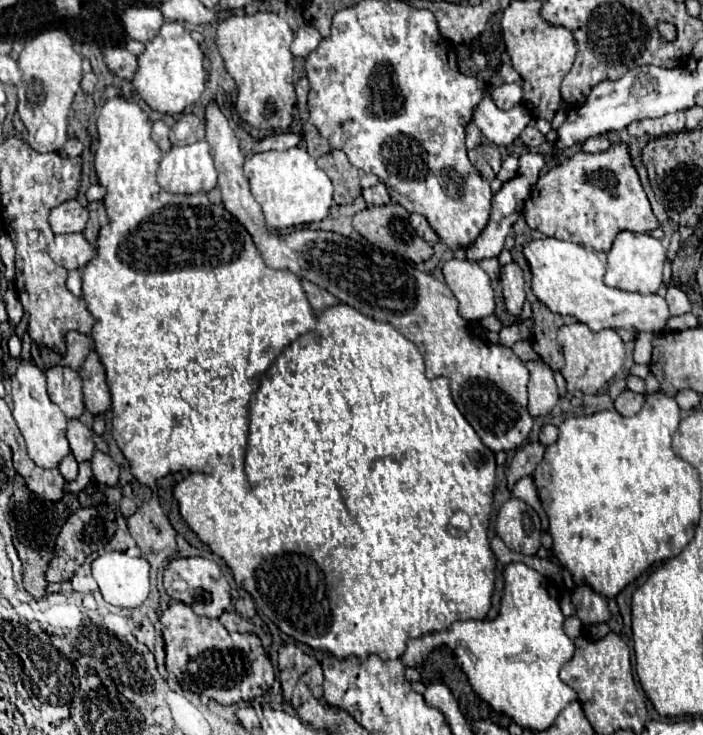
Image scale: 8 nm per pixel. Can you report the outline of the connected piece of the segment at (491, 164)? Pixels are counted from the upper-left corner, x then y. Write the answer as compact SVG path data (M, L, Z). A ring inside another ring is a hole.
M480 145L472 151L468 151L468 157L486 181L492 181L497 176L503 162L503 158L495 145Z

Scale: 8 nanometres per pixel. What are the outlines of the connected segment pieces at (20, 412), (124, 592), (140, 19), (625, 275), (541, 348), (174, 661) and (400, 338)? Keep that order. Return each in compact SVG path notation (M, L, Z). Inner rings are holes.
M20 363L14 379L12 379L12 399L14 399L14 419L18 429L26 441L26 449L30 459L42 469L54 469L60 461L70 455L68 439L66 439L66 417L64 413L50 401L46 393L46 377L34 363Z
M110 551L92 563L102 597L116 607L140 607L150 591L150 565L144 557L128 557L126 553Z
M130 7L120 19L124 23L126 35L142 43L152 41L164 23L158 7Z
M622 231L622 233L618 233L618 237L608 253L608 269L604 275L604 283L608 283L608 287L616 287L622 291L654 295L654 293L658 293L658 289L662 285L664 259L666 259L666 251L658 239L650 237L648 233Z
M536 301L536 303L532 303L532 319L534 319L534 335L532 335L534 351L554 371L560 371L564 367L564 357L562 357L562 353L558 349L556 333L564 325L562 317L548 311L544 307L544 303Z
M172 601L155 628L164 635L166 669L192 693L214 699L220 705L252 701L264 695L275 681L275 672L258 635L228 633L218 619L200 617L186 603Z
M340 303L340 305L334 305L330 307L328 311L324 311L322 315L316 315L316 323L318 323L318 331L314 333L306 333L302 335L298 341L290 343L280 355L278 359L272 363L272 367L268 371L262 371L250 385L252 385L252 395L250 401L248 401L248 441L246 441L246 451L244 451L244 477L238 477L238 479L226 479L226 477L220 477L220 475L208 475L208 473L200 473L200 471L178 471L182 473L183 479L174 487L174 497L180 505L180 515L184 517L184 521L190 525L190 529L198 535L198 539L206 545L210 545L212 553L220 555L226 565L232 569L234 573L234 581L238 587L242 587L244 591L248 591L252 597L254 597L254 603L262 609L262 613L280 629L284 631L286 635L294 637L296 641L300 643L306 643L310 645L312 649L320 649L320 651L328 651L332 655L336 655L338 659L344 659L348 655L354 655L358 659L366 659L368 655L376 653L380 655L384 661L386 659L398 659L404 651L406 651L406 641L410 637L420 637L424 633L430 633L430 631L446 631L454 621L460 621L460 619L484 619L490 605L492 605L492 591L494 591L494 555L490 551L490 545L488 545L488 517L490 517L490 509L492 509L492 495L494 495L494 481L496 481L496 461L494 461L494 453L484 447L484 443L480 441L480 437L476 435L476 431L472 429L472 425L464 419L464 415L458 411L458 407L454 405L452 401L452 395L450 395L450 381L448 379L428 379L424 373L424 357L422 353L418 351L418 347L408 341L396 327L392 327L390 323L384 323L384 321L376 321L372 317L366 317L362 315L360 311ZM464 511L468 513L468 517L472 519L472 529L462 533L464 531Z

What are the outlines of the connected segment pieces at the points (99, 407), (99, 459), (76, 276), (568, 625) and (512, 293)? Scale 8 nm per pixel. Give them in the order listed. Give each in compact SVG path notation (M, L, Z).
M90 351L84 365L80 367L80 377L84 381L84 403L86 409L96 417L110 409L110 391L106 385L104 367L96 355L96 351Z
M96 451L92 459L92 471L98 483L106 487L114 487L118 483L118 465L104 453Z
M76 269L76 271L70 271L68 273L68 281L66 281L66 287L68 287L68 291L72 291L76 297L80 297L82 295L82 291L80 291L80 271Z
M566 617L564 631L570 639L575 640L578 638L580 636L580 629L582 629L582 623L580 623L578 617Z
M510 263L506 267L500 269L500 281L502 281L502 289L504 289L504 301L506 301L506 309L520 317L522 313L522 305L526 301L524 295L524 277L522 271L516 263Z

